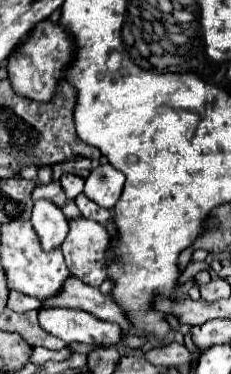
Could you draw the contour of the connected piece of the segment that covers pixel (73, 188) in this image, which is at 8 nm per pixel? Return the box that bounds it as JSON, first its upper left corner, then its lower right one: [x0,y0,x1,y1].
[61,175,85,199]

